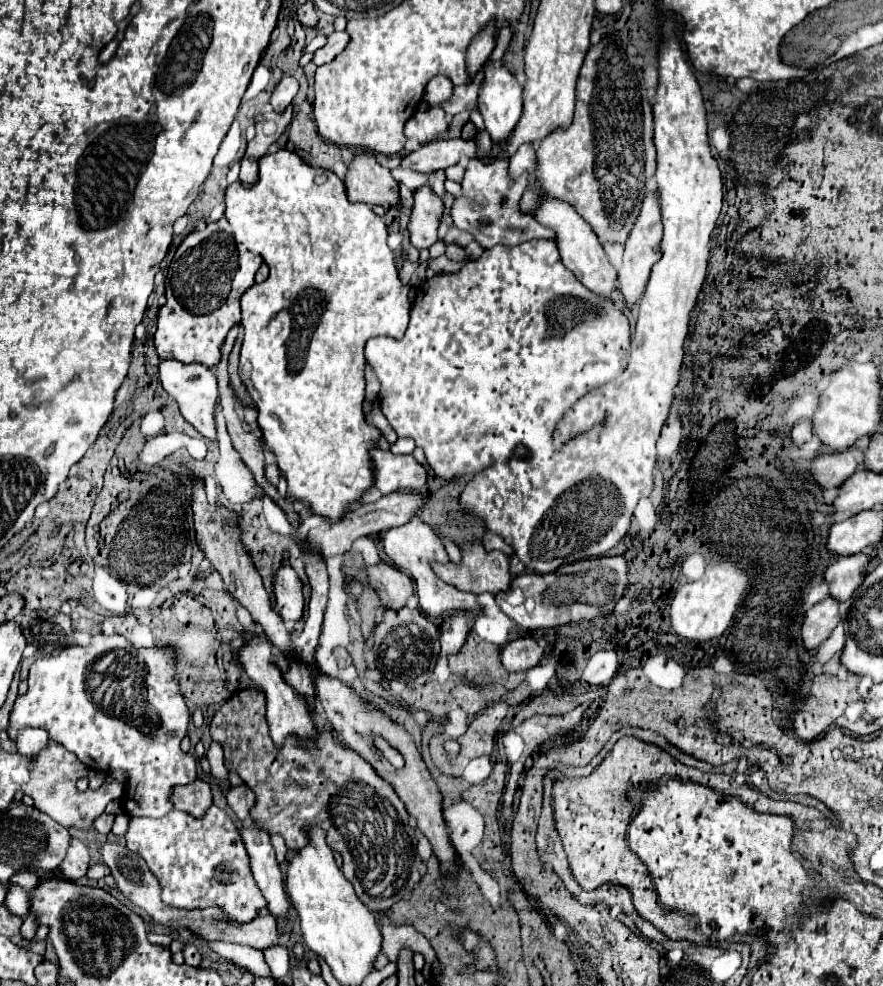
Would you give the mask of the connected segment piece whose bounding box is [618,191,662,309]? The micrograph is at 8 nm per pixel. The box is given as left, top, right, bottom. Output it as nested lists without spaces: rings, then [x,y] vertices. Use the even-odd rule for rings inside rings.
[[[654,191],[652,195],[646,197],[644,205],[642,205],[642,211],[640,211],[640,217],[638,221],[634,223],[632,227],[632,233],[626,241],[626,249],[624,249],[624,259],[622,259],[622,267],[618,269],[618,281],[620,281],[620,291],[626,299],[626,305],[628,309],[632,309],[640,295],[644,293],[646,289],[646,283],[648,283],[648,277],[650,277],[650,271],[652,271],[652,265],[662,257],[662,251],[660,251],[660,241],[662,241],[662,221],[660,221],[660,205],[658,205],[658,191]]]

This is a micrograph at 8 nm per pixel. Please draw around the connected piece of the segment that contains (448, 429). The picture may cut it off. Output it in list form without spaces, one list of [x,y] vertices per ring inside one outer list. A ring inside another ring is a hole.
[[[534,239],[534,241],[526,241],[526,243],[522,243],[522,245],[514,245],[514,247],[494,245],[492,249],[484,251],[480,259],[468,261],[460,271],[434,275],[432,279],[428,279],[428,281],[424,283],[424,287],[422,287],[420,293],[416,291],[416,301],[414,301],[414,305],[412,305],[412,309],[410,309],[410,323],[408,323],[408,329],[406,329],[404,337],[402,337],[402,339],[394,339],[394,337],[374,337],[374,339],[370,339],[370,341],[366,343],[366,361],[372,365],[372,369],[376,371],[376,377],[378,377],[378,381],[380,381],[380,385],[382,385],[382,387],[380,387],[380,395],[378,395],[378,397],[380,397],[380,405],[382,405],[382,413],[386,415],[388,423],[392,425],[392,429],[396,431],[398,437],[412,437],[412,439],[416,441],[416,447],[422,447],[422,449],[424,449],[424,455],[426,455],[428,465],[430,465],[430,467],[434,469],[434,473],[436,473],[438,477],[442,477],[442,479],[452,479],[452,477],[464,475],[464,473],[480,473],[482,469],[490,467],[494,461],[508,459],[510,453],[512,453],[512,449],[516,449],[518,445],[526,445],[526,447],[540,459],[540,457],[548,455],[550,451],[554,451],[554,449],[556,449],[558,445],[562,445],[564,441],[568,441],[570,437],[574,437],[574,435],[578,435],[578,433],[582,433],[582,431],[586,431],[586,429],[592,429],[596,423],[602,421],[602,417],[604,417],[604,413],[606,413],[606,403],[612,399],[612,395],[604,395],[602,389],[608,387],[610,393],[612,393],[612,391],[618,387],[618,381],[622,379],[622,373],[626,371],[628,355],[630,355],[630,325],[628,325],[626,315],[620,313],[620,311],[614,307],[614,303],[610,303],[610,301],[598,301],[598,297],[590,297],[590,291],[562,265],[556,243],[554,243],[554,241],[548,241],[548,239]],[[592,389],[598,389],[598,395],[588,395],[588,391],[592,391]]]

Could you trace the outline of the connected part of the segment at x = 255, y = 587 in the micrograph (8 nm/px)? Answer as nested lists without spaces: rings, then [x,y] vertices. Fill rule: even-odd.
[[[194,481],[194,499],[192,499],[192,509],[194,509],[194,525],[196,525],[196,541],[202,547],[204,555],[210,559],[212,569],[218,571],[218,575],[222,577],[226,591],[230,593],[230,597],[234,597],[244,609],[250,611],[252,619],[262,627],[262,631],[266,633],[268,641],[280,649],[282,653],[290,653],[290,631],[286,629],[282,617],[278,617],[278,613],[272,609],[270,597],[262,585],[262,579],[258,577],[258,571],[254,569],[254,565],[250,565],[250,557],[246,557],[246,553],[242,553],[240,545],[238,545],[238,517],[218,505],[210,505],[206,499],[206,491],[204,491],[204,483],[202,481]],[[220,517],[226,517],[228,525],[232,527],[230,533],[226,533],[222,529]]]

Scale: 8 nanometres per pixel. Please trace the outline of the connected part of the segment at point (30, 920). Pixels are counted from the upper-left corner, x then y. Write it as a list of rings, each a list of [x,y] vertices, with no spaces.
[[[33,913],[26,915],[26,917],[24,917],[24,925],[22,925],[22,935],[24,935],[26,939],[32,939],[32,937],[36,935],[37,929],[36,915]]]

